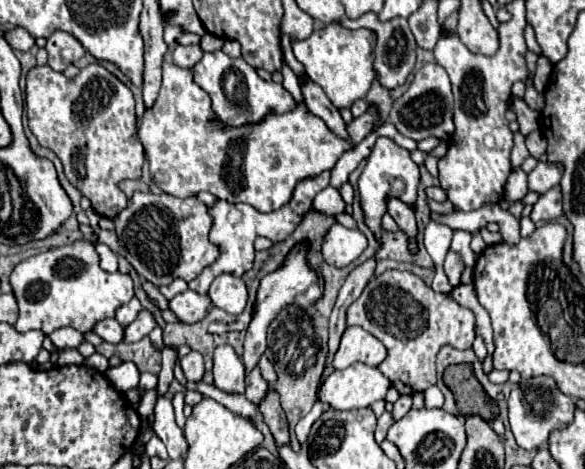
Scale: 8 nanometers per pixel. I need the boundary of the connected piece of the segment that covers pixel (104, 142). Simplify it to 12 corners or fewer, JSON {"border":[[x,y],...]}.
{"border":[[99,64],[27,74],[29,128],[97,214],[145,162],[131,90]]}

